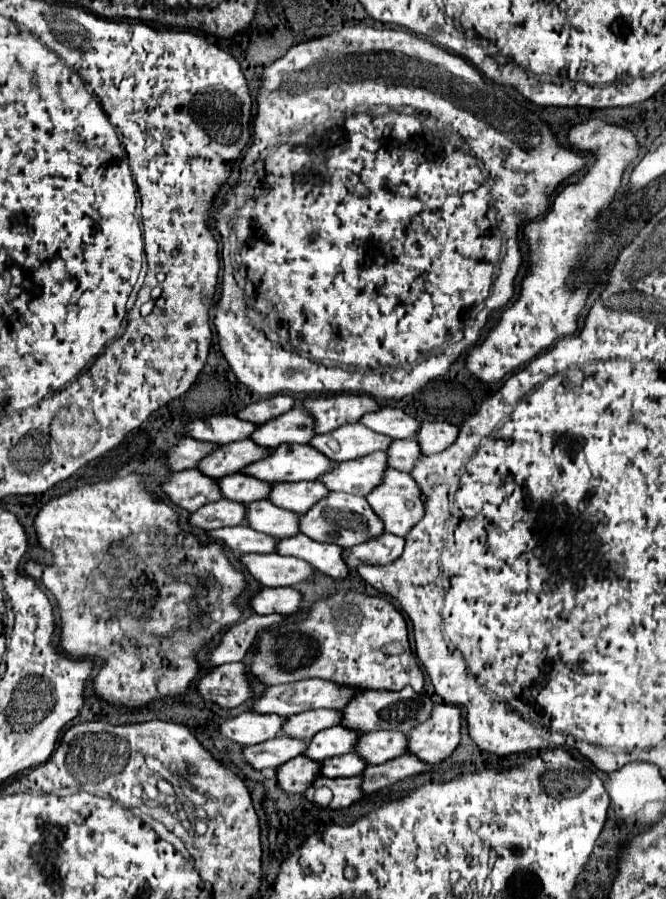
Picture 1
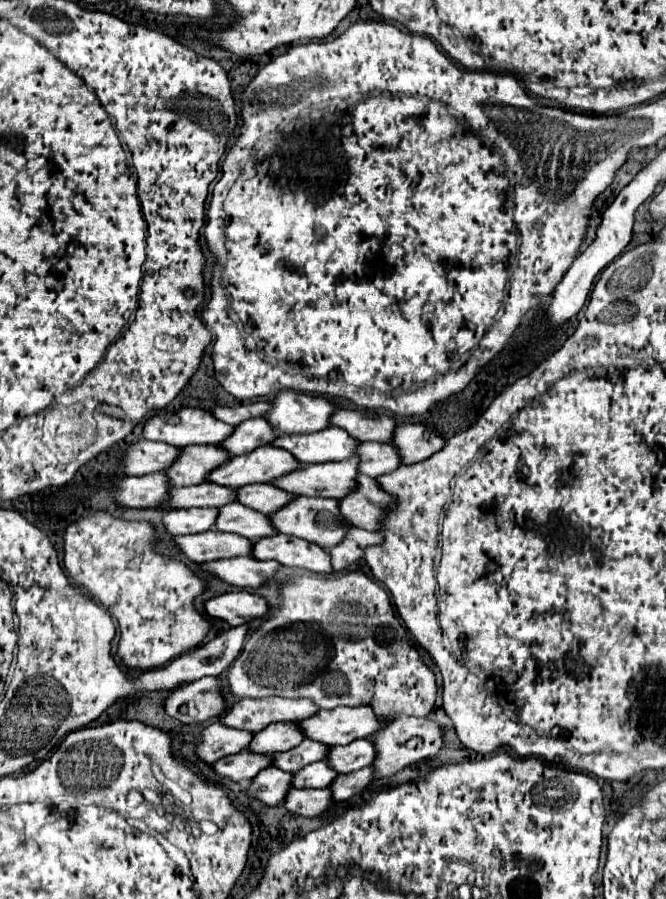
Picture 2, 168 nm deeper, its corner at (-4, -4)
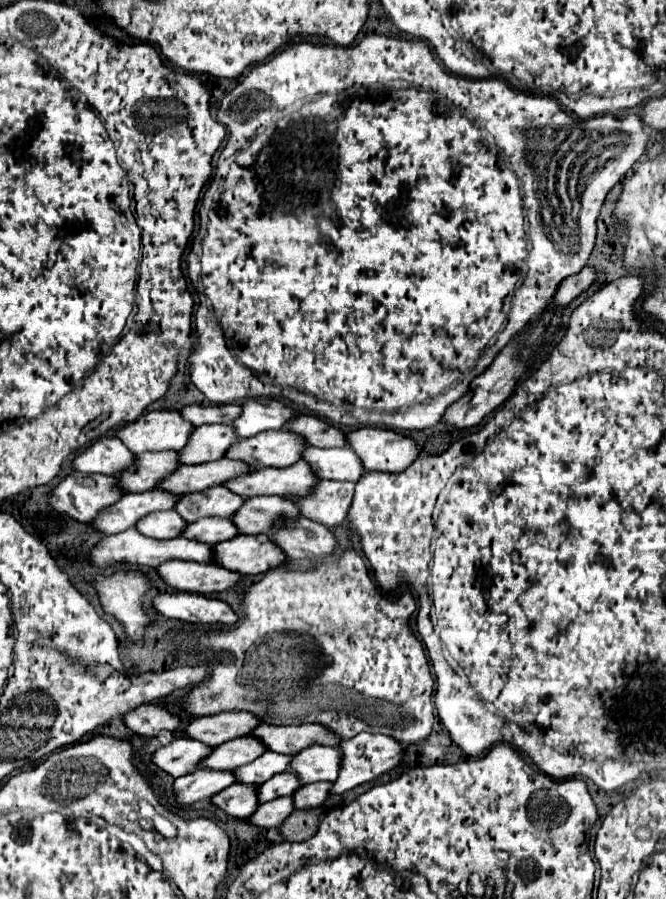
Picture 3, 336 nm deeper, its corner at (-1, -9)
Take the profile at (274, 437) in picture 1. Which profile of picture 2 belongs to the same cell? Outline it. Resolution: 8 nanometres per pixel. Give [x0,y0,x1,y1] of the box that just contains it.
[222,417,278,455]

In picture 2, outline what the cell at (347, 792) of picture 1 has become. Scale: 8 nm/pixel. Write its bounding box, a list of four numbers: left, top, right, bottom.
[284,789,334,817]

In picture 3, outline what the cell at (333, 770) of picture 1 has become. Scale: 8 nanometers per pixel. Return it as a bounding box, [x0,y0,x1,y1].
[257,772,299,804]

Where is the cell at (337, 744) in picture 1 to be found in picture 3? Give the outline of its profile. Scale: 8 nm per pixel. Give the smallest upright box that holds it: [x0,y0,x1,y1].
[233,752,291,784]

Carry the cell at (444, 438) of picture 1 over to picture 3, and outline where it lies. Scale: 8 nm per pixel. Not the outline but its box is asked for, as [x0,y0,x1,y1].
[345,426,419,472]

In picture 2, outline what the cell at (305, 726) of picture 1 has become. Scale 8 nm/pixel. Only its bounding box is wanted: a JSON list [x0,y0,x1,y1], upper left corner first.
[248,721,306,755]

